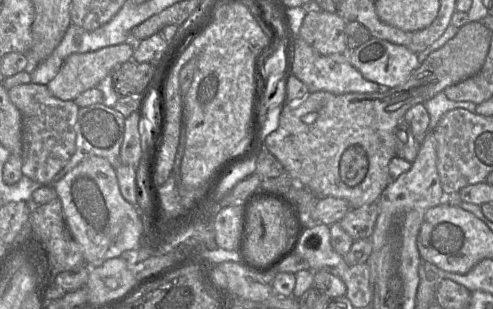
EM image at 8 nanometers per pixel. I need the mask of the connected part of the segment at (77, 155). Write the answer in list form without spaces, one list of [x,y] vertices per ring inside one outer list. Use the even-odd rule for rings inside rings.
[[[103,103],[80,108],[75,125],[76,151],[67,165],[54,177],[53,182],[59,181],[79,163],[92,156],[105,158],[115,169],[119,167],[122,164],[120,151],[124,137],[124,120],[118,111]]]

